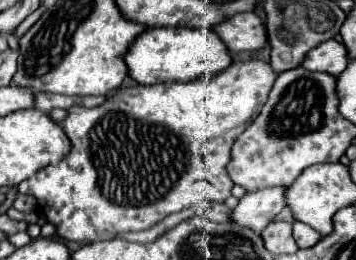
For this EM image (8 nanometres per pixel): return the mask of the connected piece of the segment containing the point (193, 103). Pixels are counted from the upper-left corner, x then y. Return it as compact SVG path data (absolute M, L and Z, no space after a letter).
M233 60L227 70L215 76L201 76L191 82L127 86L97 108L73 106L61 122L71 144L67 158L41 168L17 188L21 194L35 196L37 210L57 228L59 238L73 242L111 240L125 232L147 230L165 216L195 206L205 198L225 202L233 188L233 180L227 174L231 146L261 112L275 78L277 74L263 60Z

